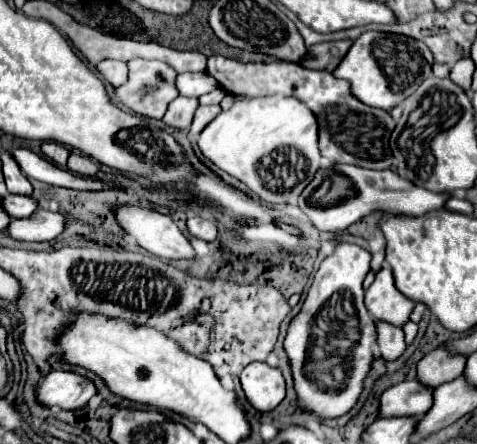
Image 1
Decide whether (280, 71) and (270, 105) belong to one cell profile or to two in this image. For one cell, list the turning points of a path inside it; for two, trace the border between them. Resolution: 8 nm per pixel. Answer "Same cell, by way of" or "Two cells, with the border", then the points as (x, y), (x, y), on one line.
Two cells, with the border (235, 97), (257, 98), (281, 93), (284, 96), (300, 99), (300, 102), (303, 102), (315, 114), (318, 123), (318, 146), (323, 160)

